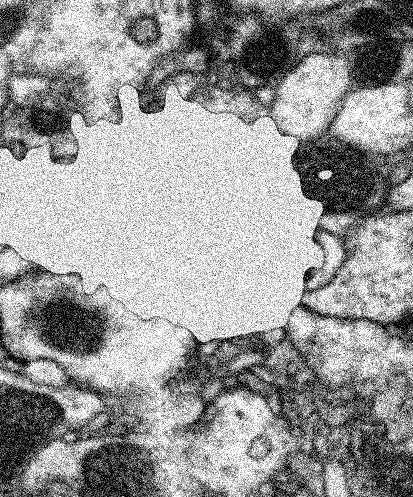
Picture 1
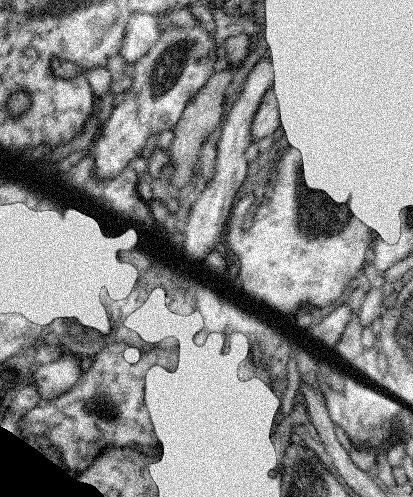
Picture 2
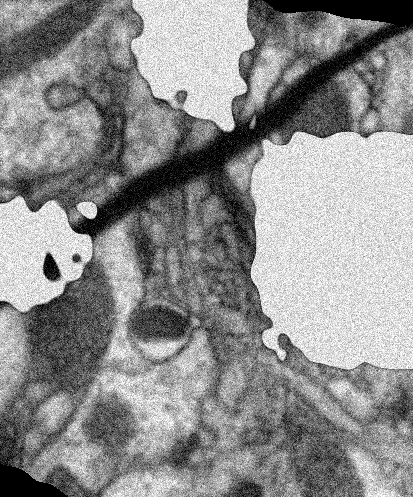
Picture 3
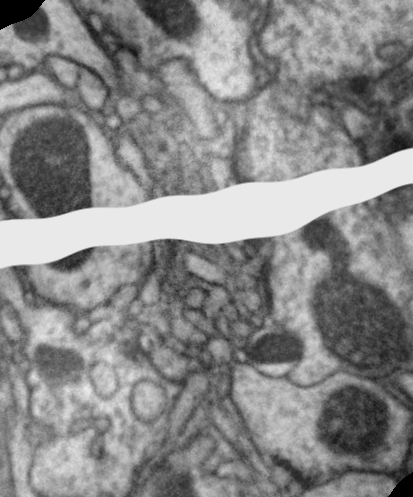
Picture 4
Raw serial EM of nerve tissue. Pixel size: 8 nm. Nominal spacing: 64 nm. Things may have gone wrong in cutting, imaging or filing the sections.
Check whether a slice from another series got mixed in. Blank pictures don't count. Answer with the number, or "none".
none

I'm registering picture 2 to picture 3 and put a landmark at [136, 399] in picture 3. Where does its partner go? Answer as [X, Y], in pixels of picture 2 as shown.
[137, 388]

